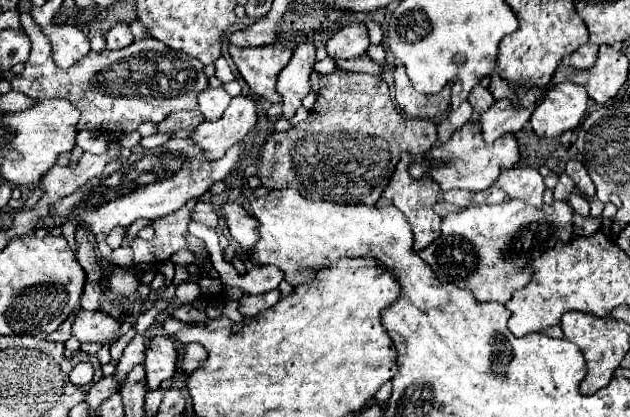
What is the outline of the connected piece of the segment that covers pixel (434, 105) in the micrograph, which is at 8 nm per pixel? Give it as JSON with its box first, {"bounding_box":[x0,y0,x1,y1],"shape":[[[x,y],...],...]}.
{"bounding_box":[395,66,451,118],"shape":[[[395,66],[395,100],[397,104],[415,118],[433,118],[437,114],[443,114],[449,108],[449,100],[451,100],[451,84],[447,84],[441,92],[427,96],[427,94],[419,94],[415,92],[415,88],[411,86],[407,72],[403,70],[403,66]]]}

